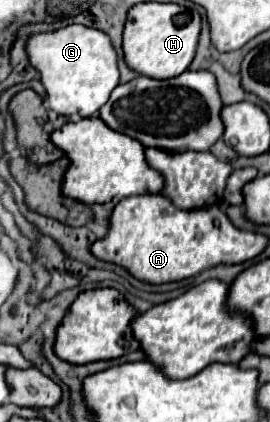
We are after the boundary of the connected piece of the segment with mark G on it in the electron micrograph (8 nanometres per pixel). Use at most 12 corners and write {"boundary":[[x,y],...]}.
{"boundary":[[96,28],[32,34],[26,54],[56,114],[96,116],[118,84]]}

